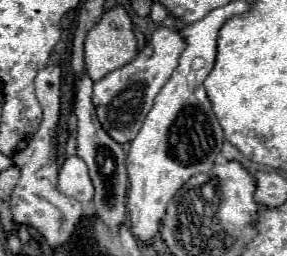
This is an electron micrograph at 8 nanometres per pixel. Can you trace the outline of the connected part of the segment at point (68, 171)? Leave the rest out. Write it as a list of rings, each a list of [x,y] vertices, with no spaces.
[[[69,156],[63,162],[57,178],[57,188],[61,194],[79,202],[87,202],[93,198],[93,182],[89,180],[87,166],[79,156]]]

